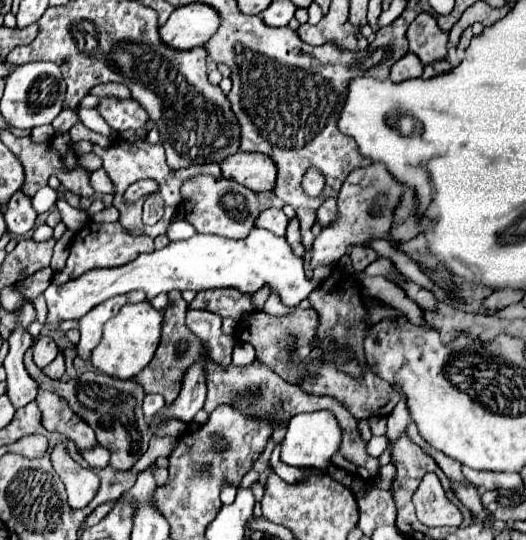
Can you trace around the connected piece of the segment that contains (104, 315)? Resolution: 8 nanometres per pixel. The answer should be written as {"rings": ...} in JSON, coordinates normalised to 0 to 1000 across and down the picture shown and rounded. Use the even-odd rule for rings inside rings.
{"rings":[[[247,539],[247,543],[236,543],[236,546],[224,546],[224,550],[209,550],[209,557],[198,557],[194,565],[183,565],[171,580],[163,580],[163,587],[152,591],[152,617],[156,617],[156,628],[148,635],[148,661],[167,669],[171,665],[171,654],[175,646],[190,635],[194,628],[194,606],[198,598],[217,587],[232,565],[240,561],[266,561],[278,554],[278,543],[274,539]]]}

